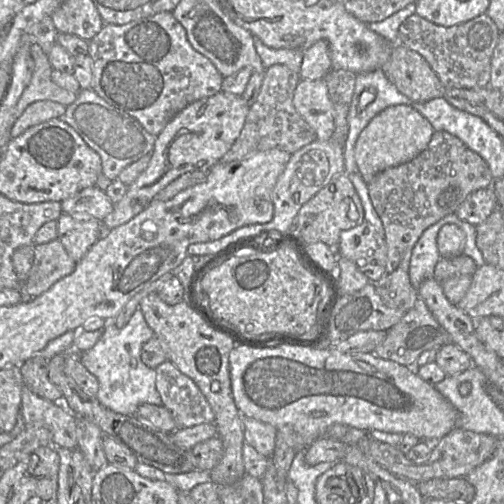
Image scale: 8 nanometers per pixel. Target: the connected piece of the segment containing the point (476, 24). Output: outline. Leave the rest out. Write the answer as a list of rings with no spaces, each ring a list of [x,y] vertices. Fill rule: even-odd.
[[[486,13],[451,27],[435,25],[413,14],[399,26],[398,43],[420,54],[445,88],[483,88],[489,86],[491,59],[499,35]]]

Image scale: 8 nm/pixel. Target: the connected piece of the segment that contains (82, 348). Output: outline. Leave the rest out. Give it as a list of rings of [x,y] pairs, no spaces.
[[[137,308],[128,323],[121,329],[115,325],[115,318],[104,319],[104,327],[95,331],[80,329],[73,340],[73,350],[80,353],[83,365],[97,377],[98,401],[114,412],[136,416],[142,404],[161,405],[161,396],[156,389],[156,370],[141,360],[144,343],[154,336],[142,311]]]

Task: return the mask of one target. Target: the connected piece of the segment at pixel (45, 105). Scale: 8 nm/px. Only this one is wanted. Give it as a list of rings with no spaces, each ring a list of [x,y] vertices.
[[[51,100],[33,102],[23,111],[15,121],[10,136],[15,138],[28,128],[54,118],[61,118],[66,106]]]

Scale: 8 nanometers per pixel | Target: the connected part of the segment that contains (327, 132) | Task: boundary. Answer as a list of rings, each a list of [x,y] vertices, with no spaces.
[[[301,79],[294,92],[293,105],[313,129],[317,140],[331,140],[334,132],[333,106],[323,80]]]

